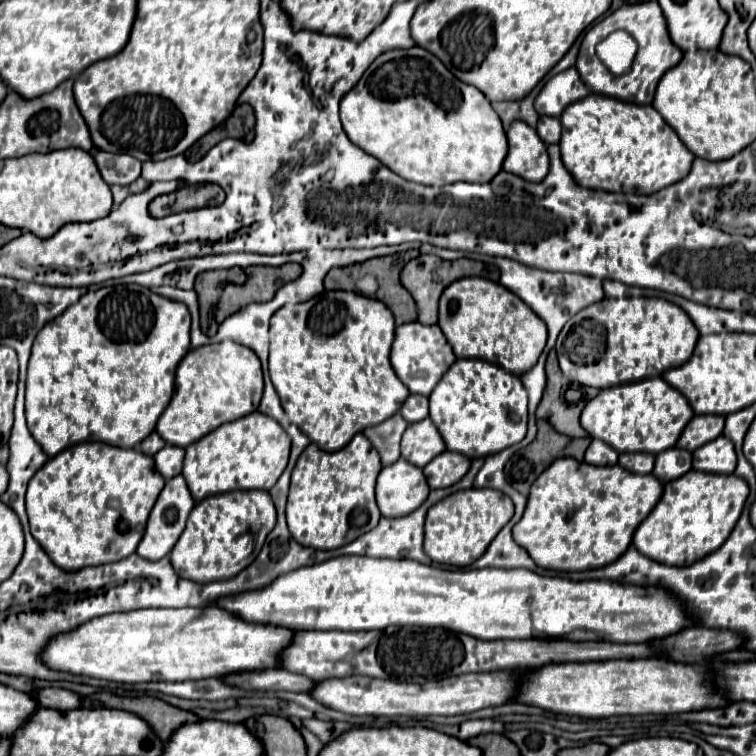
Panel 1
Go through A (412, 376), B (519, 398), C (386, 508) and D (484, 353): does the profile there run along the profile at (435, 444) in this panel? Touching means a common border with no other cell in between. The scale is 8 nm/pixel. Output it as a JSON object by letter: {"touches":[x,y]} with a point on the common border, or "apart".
{"A":"apart","B":{"touches":[438,431]},"C":{"touches":[411,462]},"D":"apart"}

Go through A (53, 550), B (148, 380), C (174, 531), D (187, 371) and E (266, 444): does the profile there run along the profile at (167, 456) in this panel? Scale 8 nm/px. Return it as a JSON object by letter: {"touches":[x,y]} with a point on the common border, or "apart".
{"A":{"touches":[157,468]},"B":"apart","C":{"touches":[173,476]},"D":{"touches":[175,445]},"E":{"touches":[183,460]}}

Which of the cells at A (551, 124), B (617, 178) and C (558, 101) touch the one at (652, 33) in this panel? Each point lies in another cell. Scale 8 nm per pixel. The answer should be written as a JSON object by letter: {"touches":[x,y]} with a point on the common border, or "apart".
{"A":"apart","B":{"touches":[619,98]},"C":{"touches":[581,78]}}

